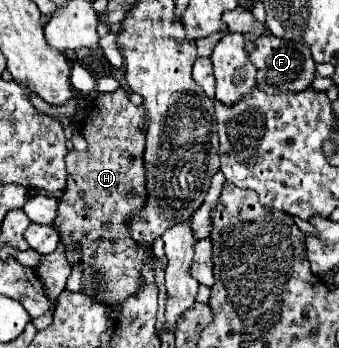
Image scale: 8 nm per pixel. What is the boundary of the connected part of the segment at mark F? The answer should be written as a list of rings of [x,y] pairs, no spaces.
[[[264,33],[256,39],[256,49],[250,53],[250,61],[254,63],[256,71],[256,87],[262,89],[264,93],[276,95],[280,93],[300,93],[304,89],[310,87],[312,79],[314,79],[314,69],[316,63],[312,61],[310,49],[304,47],[304,43],[292,43],[292,41],[284,41],[274,37],[272,33]]]

